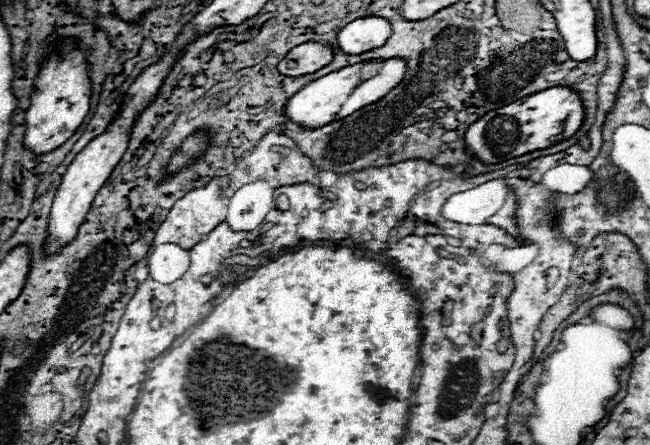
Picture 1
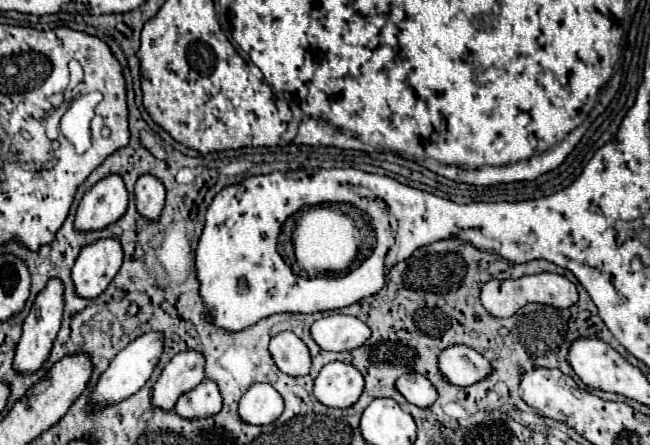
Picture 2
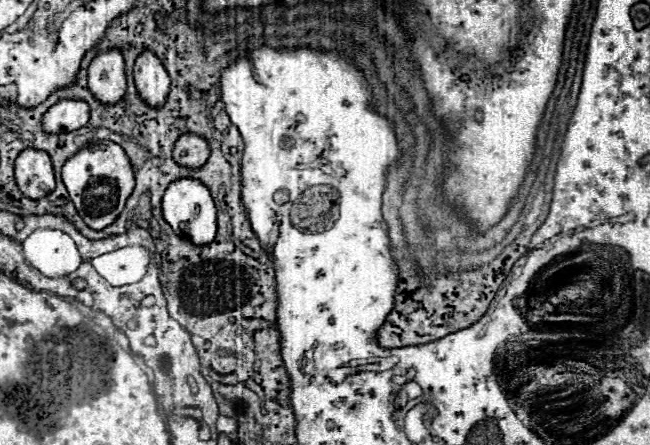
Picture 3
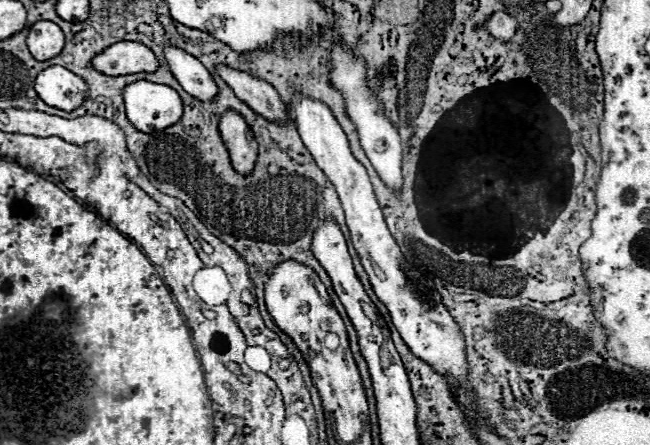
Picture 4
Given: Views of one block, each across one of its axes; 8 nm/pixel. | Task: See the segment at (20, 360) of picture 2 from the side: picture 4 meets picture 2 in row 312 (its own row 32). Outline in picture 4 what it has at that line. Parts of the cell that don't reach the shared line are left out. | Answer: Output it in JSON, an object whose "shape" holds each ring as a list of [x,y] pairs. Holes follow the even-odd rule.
{"shape":[[[38,20],[30,26],[28,38],[26,38],[28,50],[36,60],[48,60],[52,56],[58,56],[64,48],[64,34],[60,26],[56,26],[50,20]]]}

